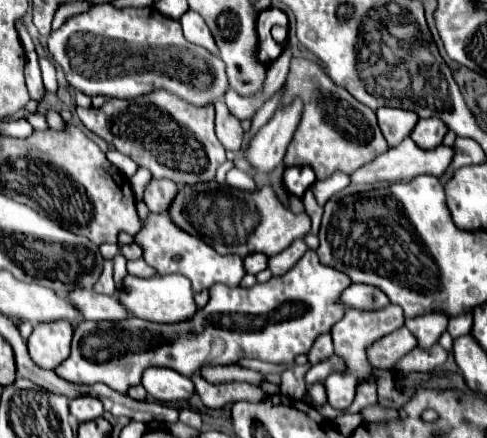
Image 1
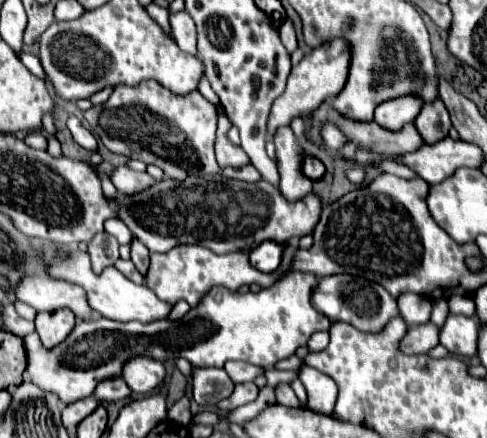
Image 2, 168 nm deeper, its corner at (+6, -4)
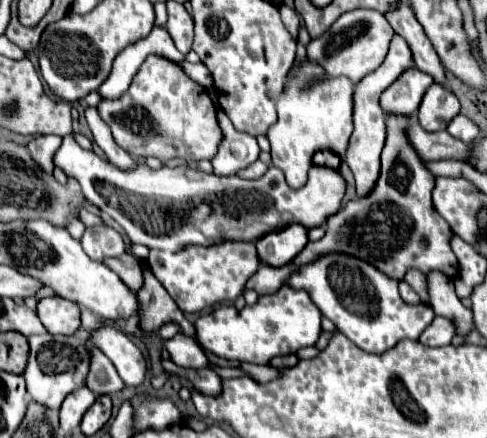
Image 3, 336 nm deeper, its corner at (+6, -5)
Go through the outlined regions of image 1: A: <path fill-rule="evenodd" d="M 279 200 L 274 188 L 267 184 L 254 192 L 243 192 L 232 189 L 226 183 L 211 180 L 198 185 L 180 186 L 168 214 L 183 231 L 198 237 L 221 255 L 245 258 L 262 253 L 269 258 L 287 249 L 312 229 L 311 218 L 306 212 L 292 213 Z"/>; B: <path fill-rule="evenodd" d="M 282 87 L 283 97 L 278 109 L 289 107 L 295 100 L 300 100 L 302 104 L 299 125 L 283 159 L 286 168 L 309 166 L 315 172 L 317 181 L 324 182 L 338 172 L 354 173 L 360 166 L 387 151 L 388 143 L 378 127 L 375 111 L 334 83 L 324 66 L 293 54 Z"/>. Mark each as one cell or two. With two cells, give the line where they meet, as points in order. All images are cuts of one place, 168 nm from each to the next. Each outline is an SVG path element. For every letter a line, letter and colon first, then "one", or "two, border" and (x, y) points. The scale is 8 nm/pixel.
A: one
B: one

